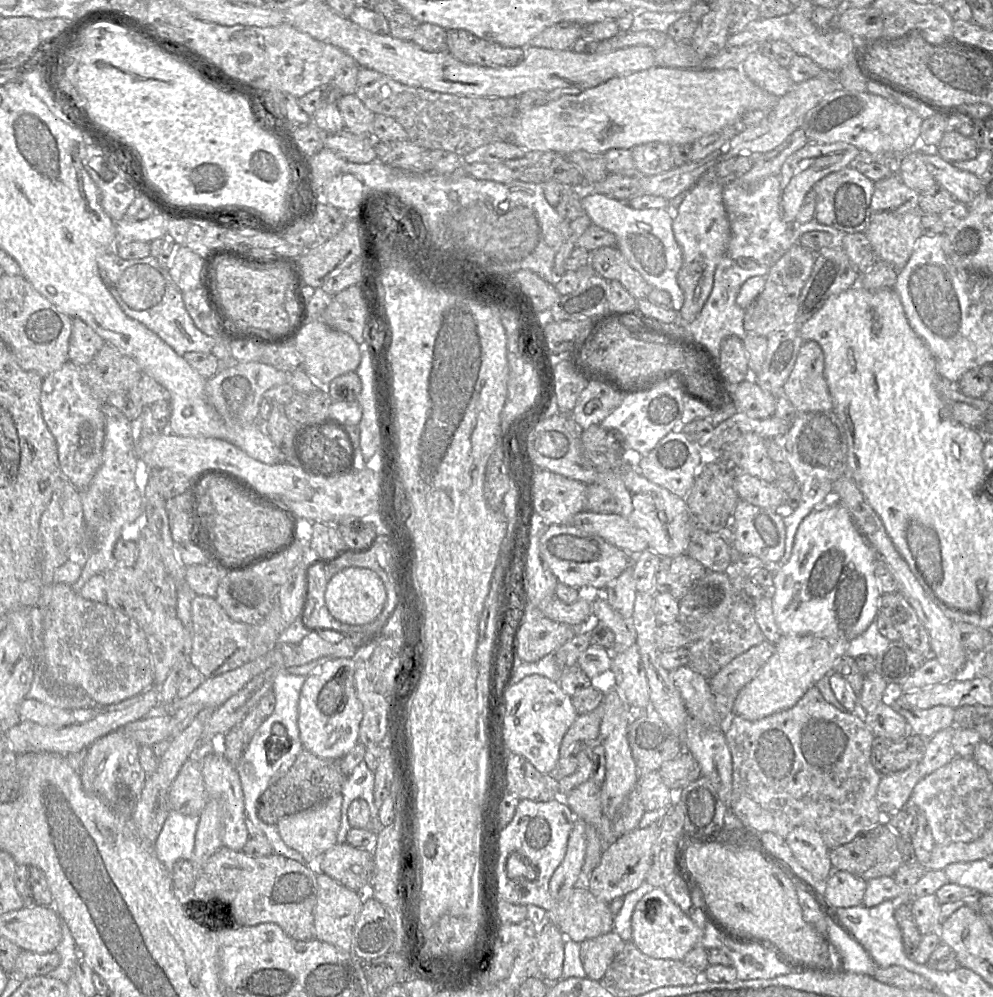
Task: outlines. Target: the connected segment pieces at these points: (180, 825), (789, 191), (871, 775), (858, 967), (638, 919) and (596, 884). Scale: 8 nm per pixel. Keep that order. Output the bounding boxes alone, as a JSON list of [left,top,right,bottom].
[[154,811,198,873],[779,142,861,225],[720,686,886,850],[827,918,878,975],[632,888,703,961],[587,822,660,903]]

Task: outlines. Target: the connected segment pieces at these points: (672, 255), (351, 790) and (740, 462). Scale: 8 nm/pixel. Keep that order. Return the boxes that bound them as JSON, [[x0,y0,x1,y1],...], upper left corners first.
[[581,194,684,312],[337,761,382,844],[720,433,778,482]]

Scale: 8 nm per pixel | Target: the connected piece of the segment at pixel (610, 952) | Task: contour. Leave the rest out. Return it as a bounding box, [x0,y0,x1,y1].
[579,931,626,981]

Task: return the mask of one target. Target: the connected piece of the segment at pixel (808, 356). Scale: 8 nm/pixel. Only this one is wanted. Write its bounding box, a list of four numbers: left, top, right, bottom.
[782,341,833,413]

